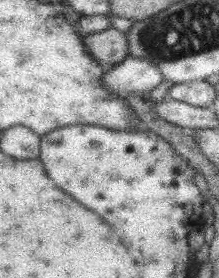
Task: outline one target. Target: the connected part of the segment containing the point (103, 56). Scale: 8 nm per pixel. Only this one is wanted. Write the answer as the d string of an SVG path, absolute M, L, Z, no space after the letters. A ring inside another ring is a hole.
M107 27L103 32L85 35L82 43L99 65L115 64L127 57L127 35Z

